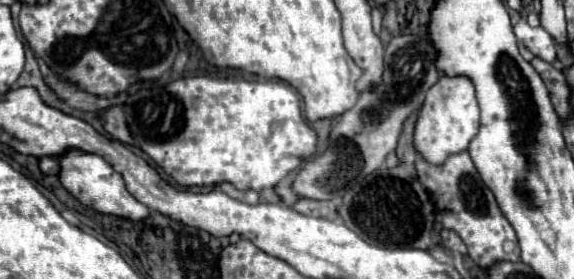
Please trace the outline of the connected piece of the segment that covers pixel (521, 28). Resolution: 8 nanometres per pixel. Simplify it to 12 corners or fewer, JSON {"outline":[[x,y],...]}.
{"outline":[[522,17],[514,35],[536,57],[552,63],[556,43],[544,27]]}

